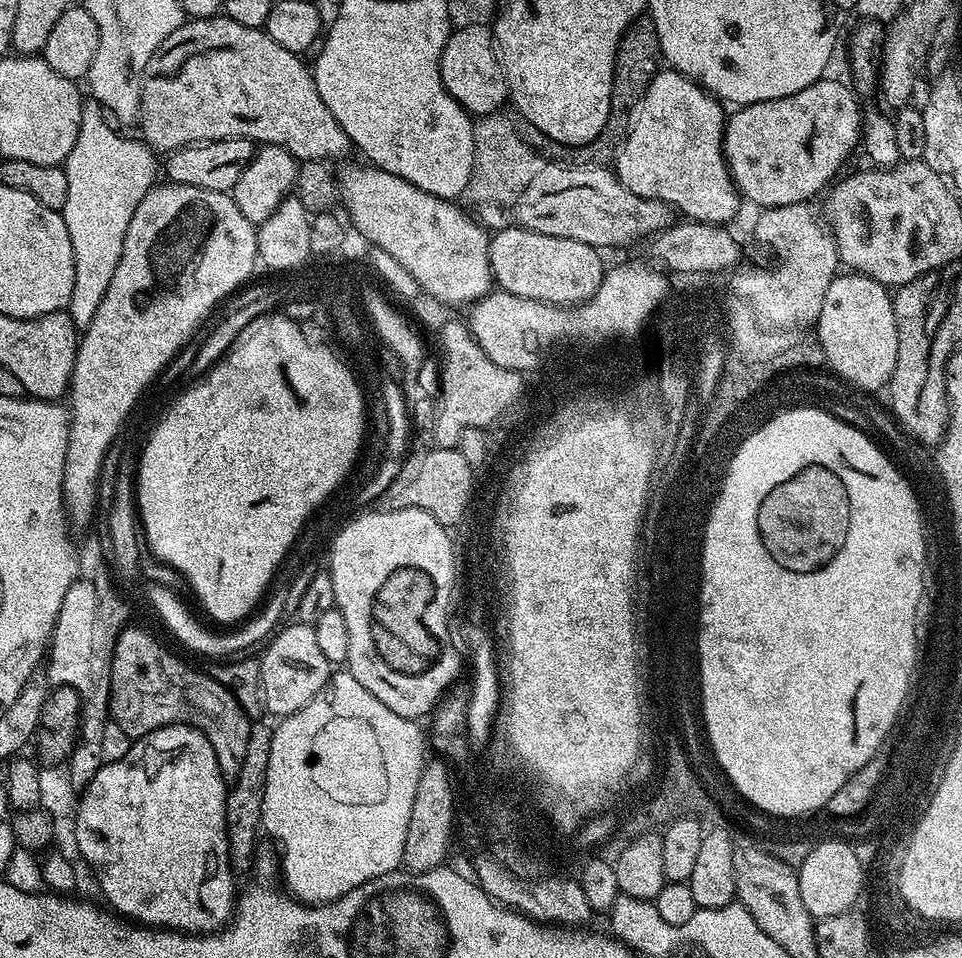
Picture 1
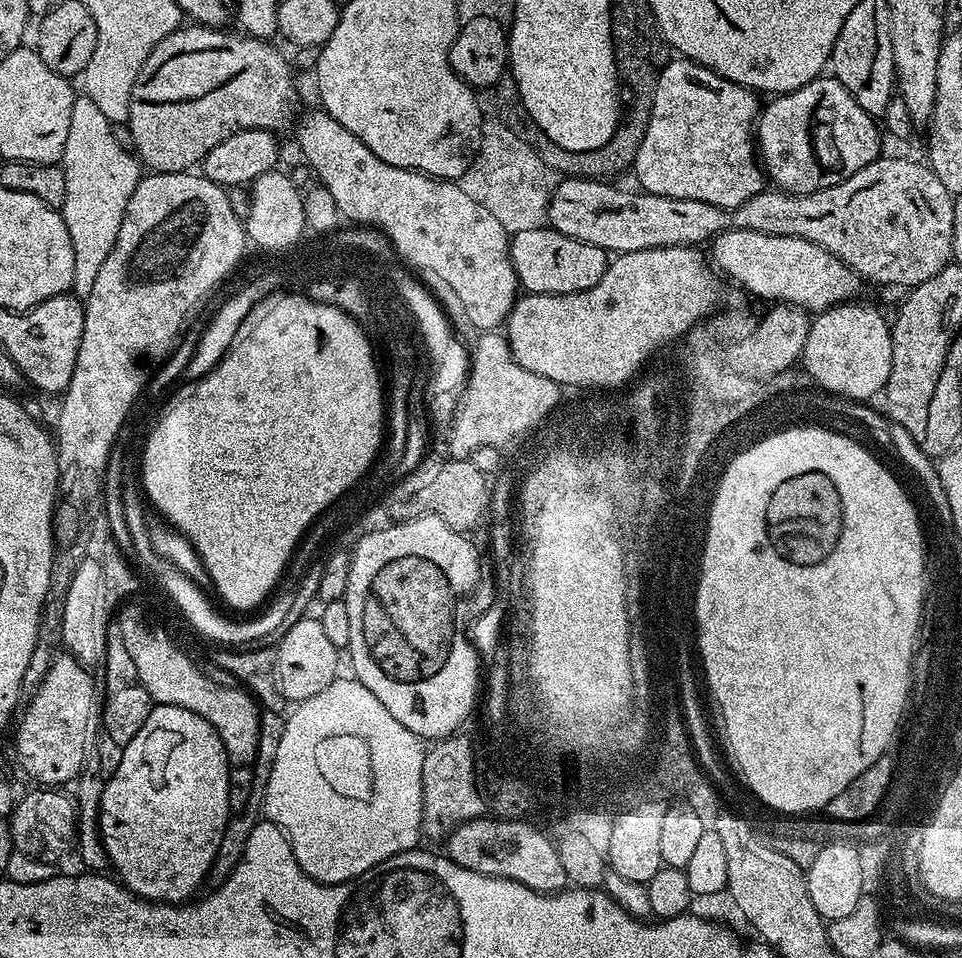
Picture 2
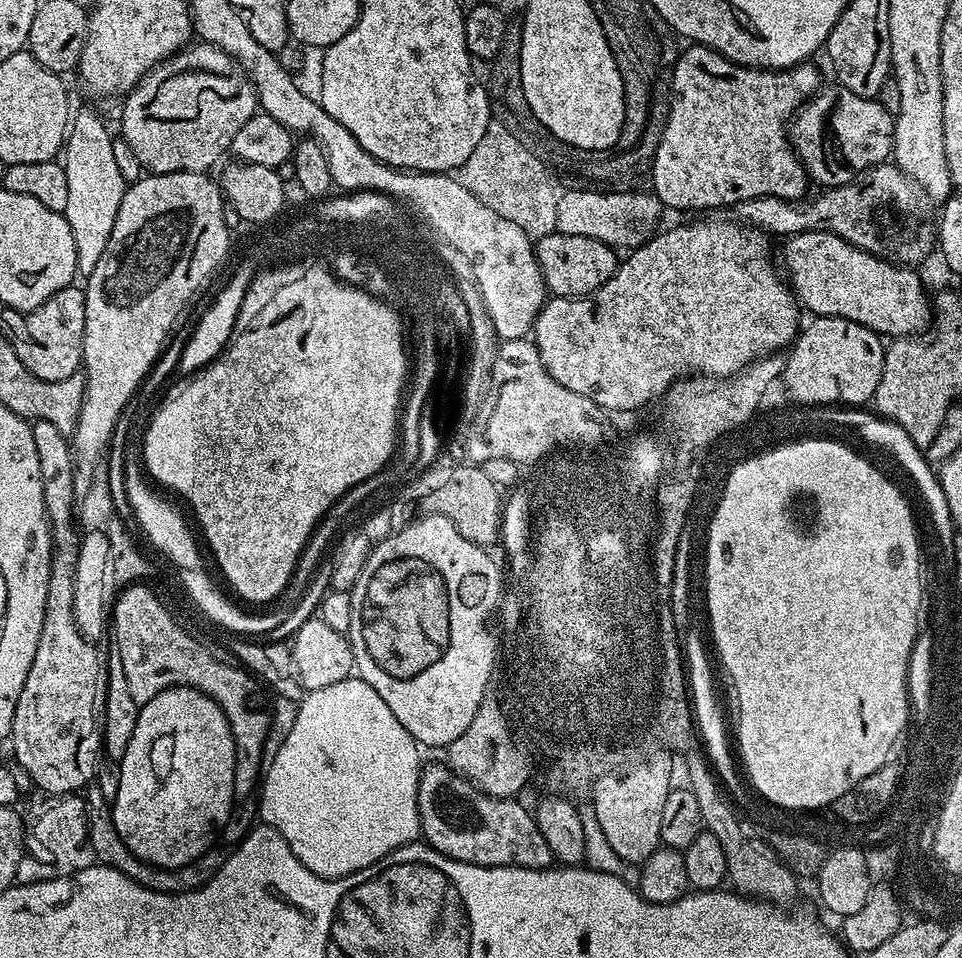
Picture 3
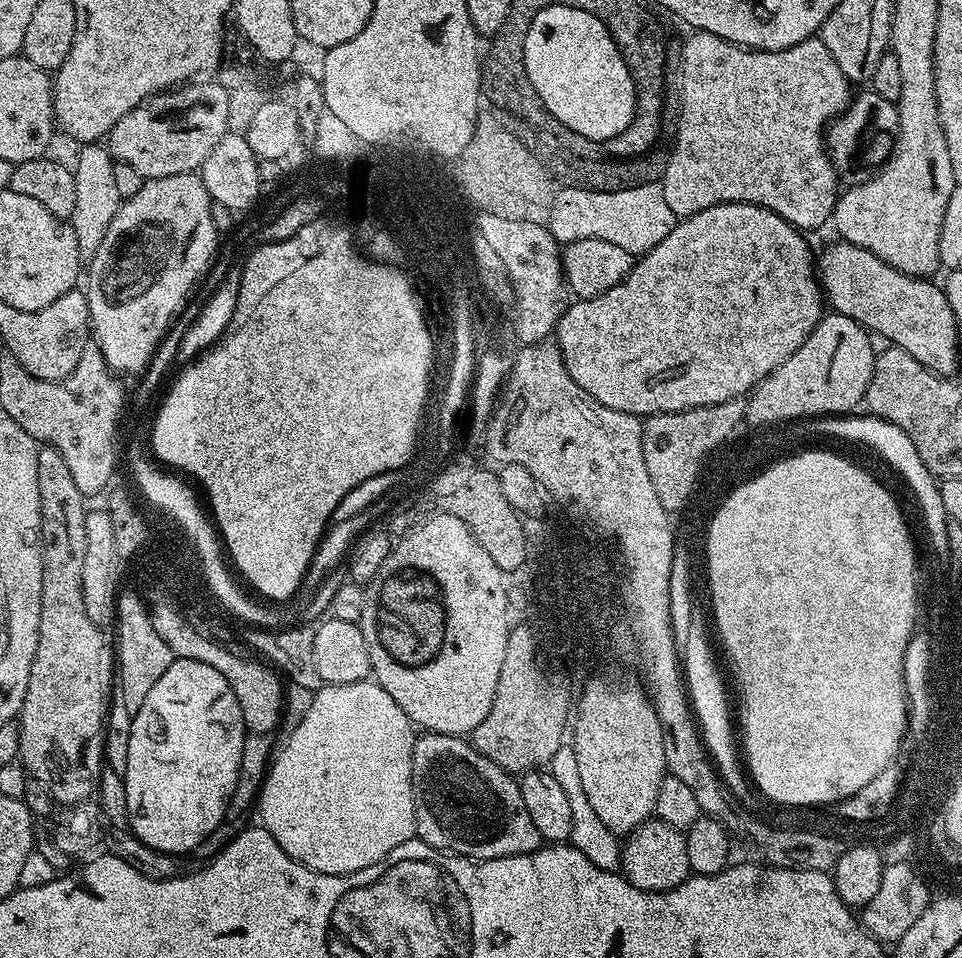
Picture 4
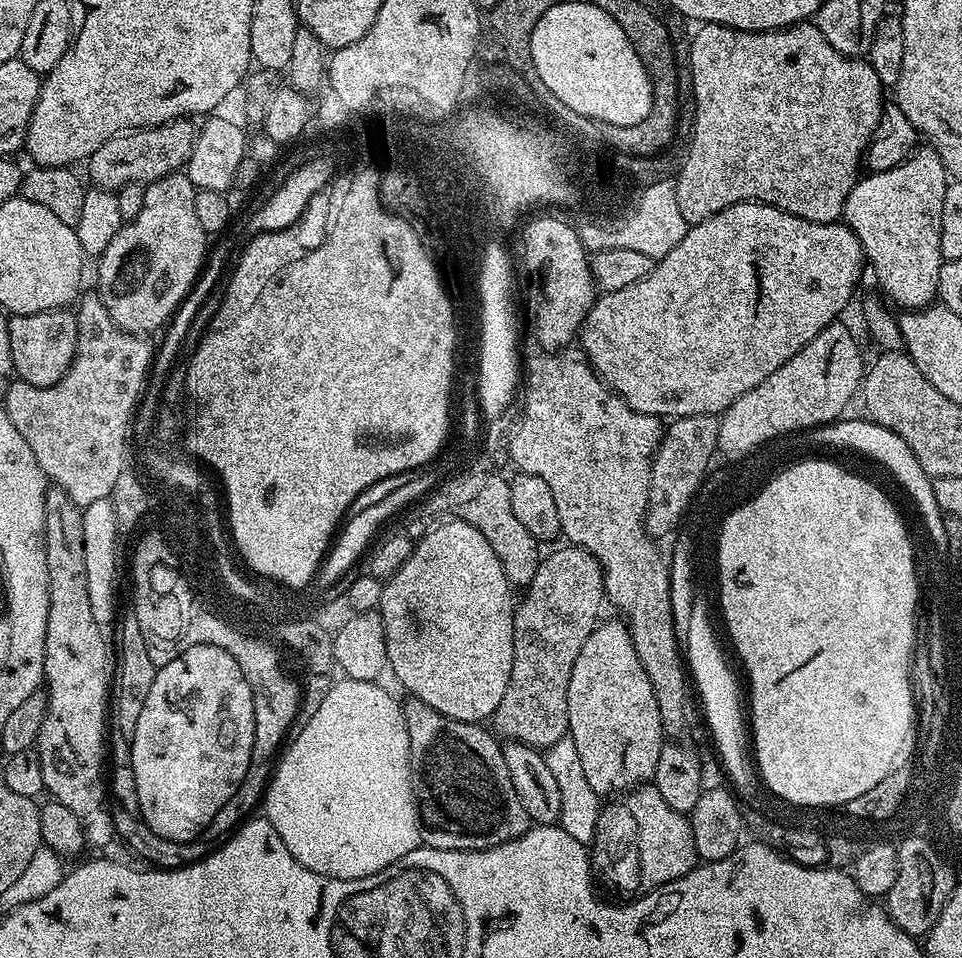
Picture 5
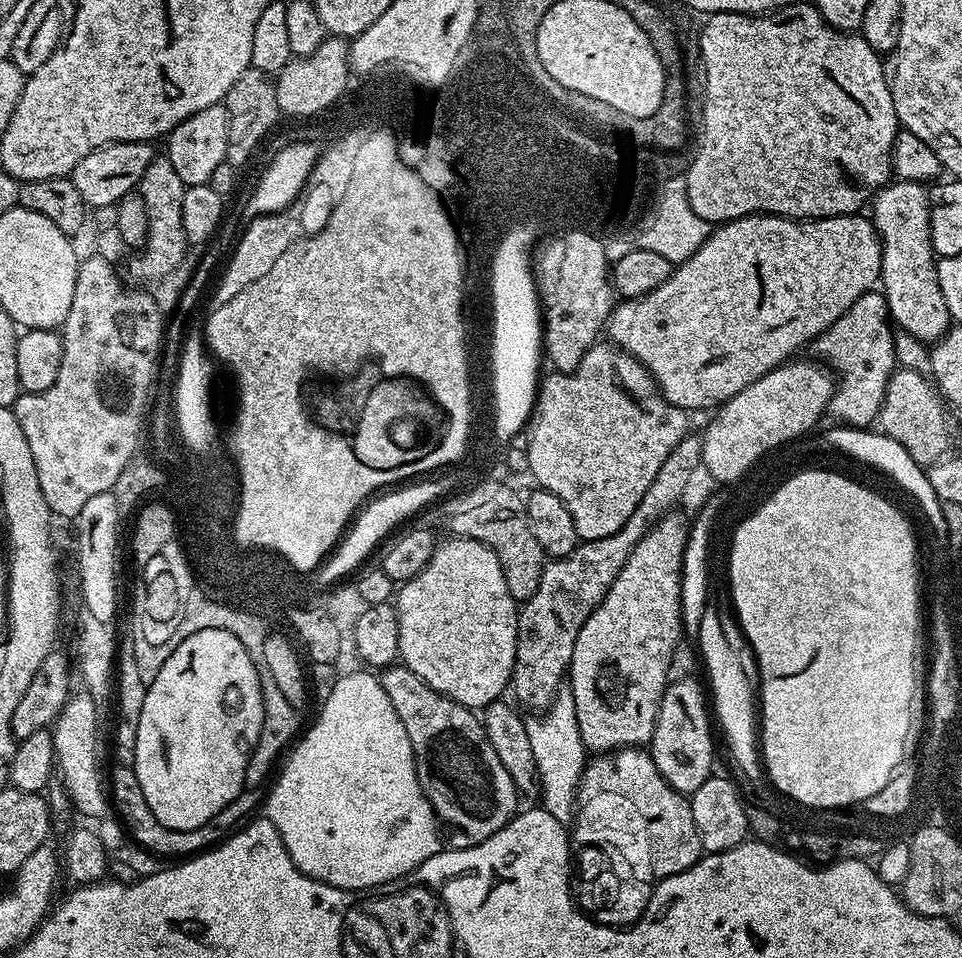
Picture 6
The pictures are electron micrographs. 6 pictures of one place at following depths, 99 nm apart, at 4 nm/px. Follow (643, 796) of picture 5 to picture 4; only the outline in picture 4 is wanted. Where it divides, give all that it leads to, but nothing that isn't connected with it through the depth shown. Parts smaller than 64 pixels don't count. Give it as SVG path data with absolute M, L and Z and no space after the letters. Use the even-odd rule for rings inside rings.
M650 818L645 824L628 833L620 849L620 868L624 879L628 880L638 890L647 892L667 892L670 888L677 888L692 872L690 854L686 850L687 835L681 829L662 822L659 818Z

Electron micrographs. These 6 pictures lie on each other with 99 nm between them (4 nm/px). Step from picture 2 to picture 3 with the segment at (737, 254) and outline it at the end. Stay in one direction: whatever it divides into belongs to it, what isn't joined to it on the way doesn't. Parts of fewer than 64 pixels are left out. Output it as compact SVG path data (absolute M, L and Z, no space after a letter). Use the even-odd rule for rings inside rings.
M800 232L796 236L789 236L783 241L784 244L784 264L782 260L782 268L786 273L787 283L792 289L793 296L796 297L799 307L807 310L809 308L812 311L813 317L817 316L841 316L846 318L850 322L858 322L862 326L866 326L871 332L875 332L884 338L912 338L920 332L928 324L928 319L933 319L934 312L928 309L928 296L924 293L924 284L920 281L919 271L913 270L911 267L903 264L893 264L890 260L884 260L880 256L870 254L866 250L862 250L858 246L854 246L850 242L846 242L842 238L838 238L834 234L829 232Z

